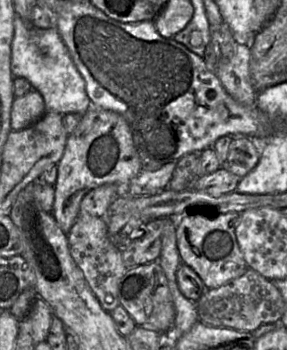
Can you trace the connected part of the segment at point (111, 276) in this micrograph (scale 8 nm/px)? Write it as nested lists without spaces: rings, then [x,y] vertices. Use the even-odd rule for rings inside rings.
[[[78,216],[71,230],[66,234],[69,250],[75,263],[82,271],[101,307],[108,313],[119,306],[119,283],[127,270],[122,251],[113,243],[107,231],[106,217]]]

